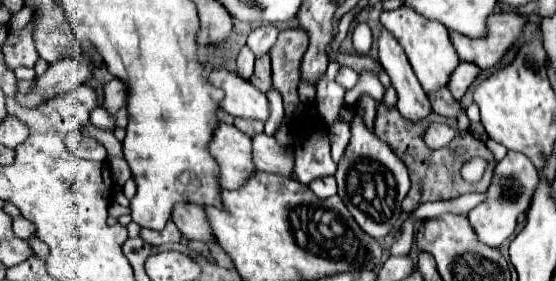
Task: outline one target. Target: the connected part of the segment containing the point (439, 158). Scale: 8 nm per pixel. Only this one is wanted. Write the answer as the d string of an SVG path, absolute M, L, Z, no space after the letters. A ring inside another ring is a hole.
M381 102L379 108L377 108L375 132L377 132L377 136L379 136L381 140L385 140L385 142L393 148L393 152L405 162L405 166L407 166L407 170L409 170L409 176L411 176L411 190L409 190L407 198L403 200L403 210L405 210L405 212L417 210L419 204L423 204L423 202L427 202L427 200L451 200L451 198L457 198L457 196L461 196L461 194L465 194L465 192L485 192L485 190L489 188L489 184L491 184L491 176L493 176L491 172L493 172L495 160L493 160L493 154L487 150L487 146L485 146L481 140L477 140L477 138L471 134L471 130L461 130L461 132L455 134L455 138L449 142L449 146L445 146L445 148L441 148L441 150L429 150L427 144L423 142L423 134L425 134L427 126L429 126L431 122L443 122L443 124L447 124L447 126L451 126L451 128L457 128L457 120L455 120L455 118L443 118L443 116L439 116L439 114L435 114L435 112L431 112L425 120L411 122L411 120L407 120L407 118L401 116L401 112L397 110L397 106L387 106L387 104ZM457 148L463 148L465 152L463 152L461 156L453 154ZM473 156L485 158L485 160L489 162L489 166L487 166L485 176L483 176L479 182L469 184L469 182L465 182L465 180L461 178L459 170L461 170L463 162L469 160L469 158L473 158Z

